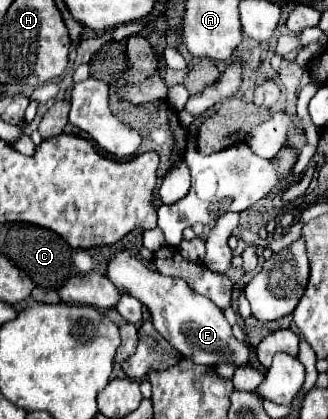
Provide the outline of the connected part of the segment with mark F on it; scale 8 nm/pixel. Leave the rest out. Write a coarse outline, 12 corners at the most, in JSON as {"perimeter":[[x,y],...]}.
{"perimeter":[[127,250],[107,276],[149,308],[195,364],[241,368],[251,350],[223,312]]}

